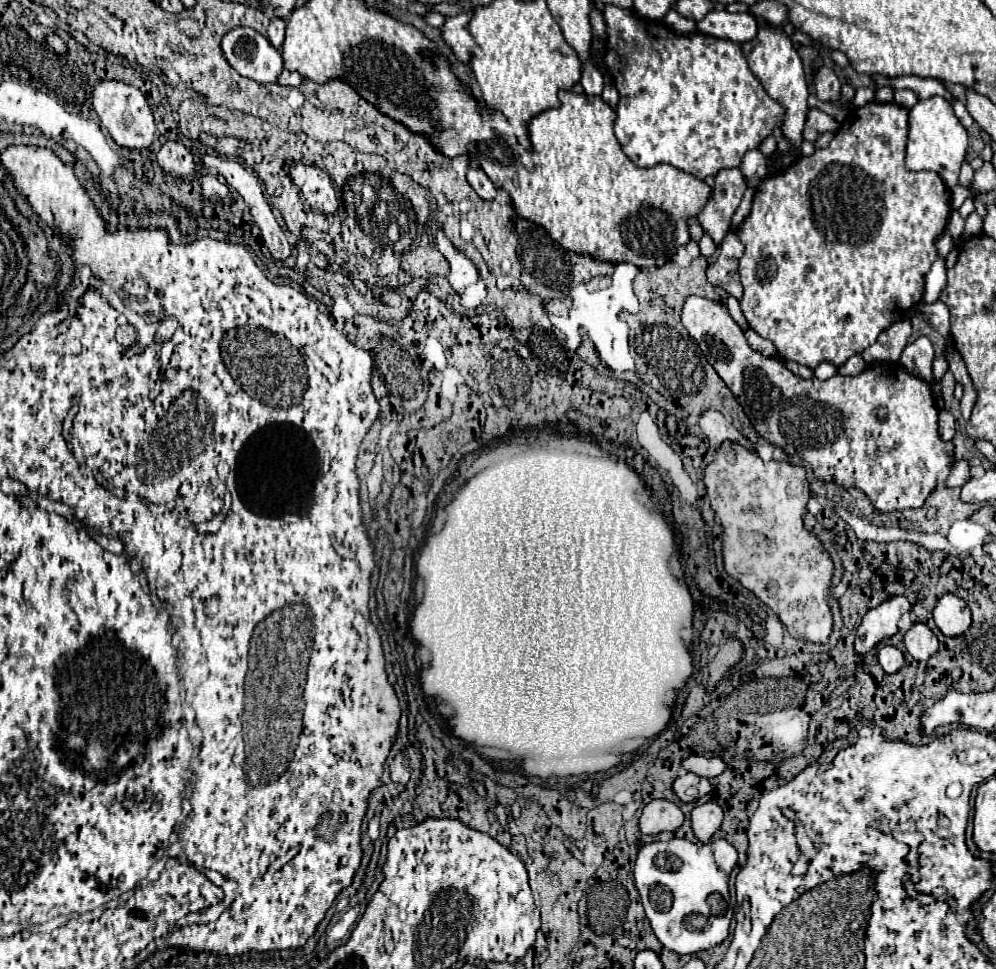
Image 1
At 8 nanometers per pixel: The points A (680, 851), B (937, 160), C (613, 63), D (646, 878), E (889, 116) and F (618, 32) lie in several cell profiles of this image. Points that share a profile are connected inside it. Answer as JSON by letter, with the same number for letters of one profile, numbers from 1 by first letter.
{"A":1,"B":2,"C":3,"D":1,"E":4,"F":3}

